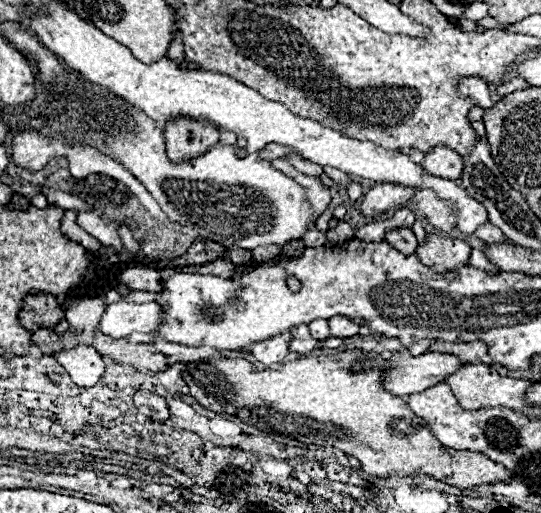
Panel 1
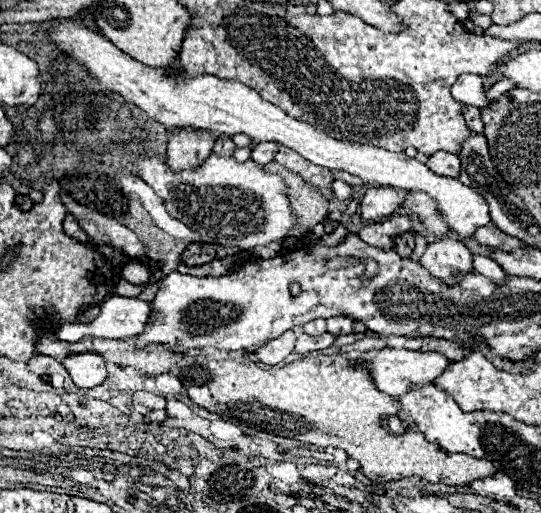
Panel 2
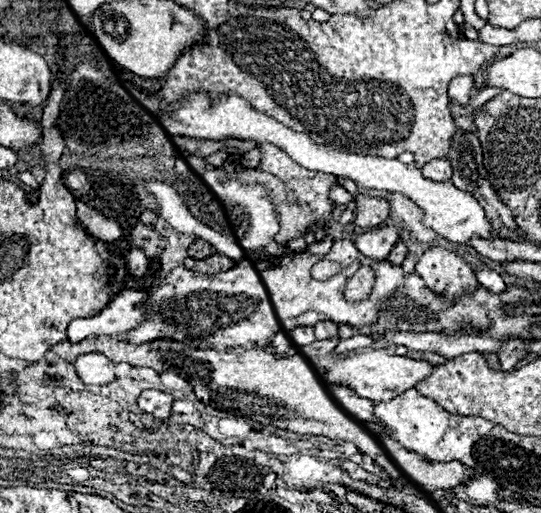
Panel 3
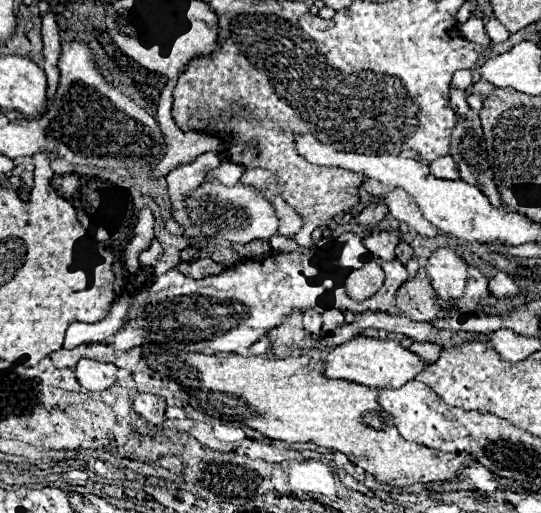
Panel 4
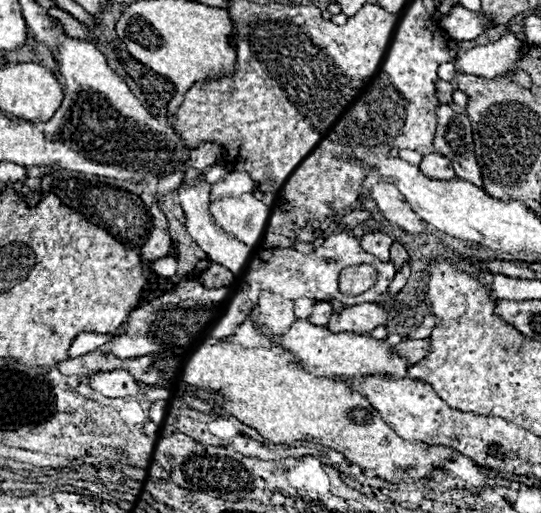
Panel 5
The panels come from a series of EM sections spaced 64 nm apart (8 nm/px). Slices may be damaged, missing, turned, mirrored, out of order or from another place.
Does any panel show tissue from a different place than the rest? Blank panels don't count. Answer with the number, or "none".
none

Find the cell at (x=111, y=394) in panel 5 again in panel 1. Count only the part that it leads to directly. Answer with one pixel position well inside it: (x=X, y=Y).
(x=86, y=366)

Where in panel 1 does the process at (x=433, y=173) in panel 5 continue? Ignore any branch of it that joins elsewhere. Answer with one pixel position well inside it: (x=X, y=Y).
(x=441, y=162)

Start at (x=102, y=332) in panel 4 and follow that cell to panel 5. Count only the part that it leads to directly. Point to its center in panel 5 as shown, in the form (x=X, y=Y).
(x=86, y=343)

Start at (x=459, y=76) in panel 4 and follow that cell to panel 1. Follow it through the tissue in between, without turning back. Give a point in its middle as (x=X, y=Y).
(x=477, y=89)

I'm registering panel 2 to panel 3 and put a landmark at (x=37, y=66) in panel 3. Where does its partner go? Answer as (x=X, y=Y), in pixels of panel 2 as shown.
(x=30, y=71)

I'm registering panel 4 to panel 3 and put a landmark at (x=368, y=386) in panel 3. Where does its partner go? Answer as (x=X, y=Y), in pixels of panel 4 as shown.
(x=378, y=378)

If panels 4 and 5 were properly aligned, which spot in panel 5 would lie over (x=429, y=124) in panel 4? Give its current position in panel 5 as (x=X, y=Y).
(x=419, y=118)

